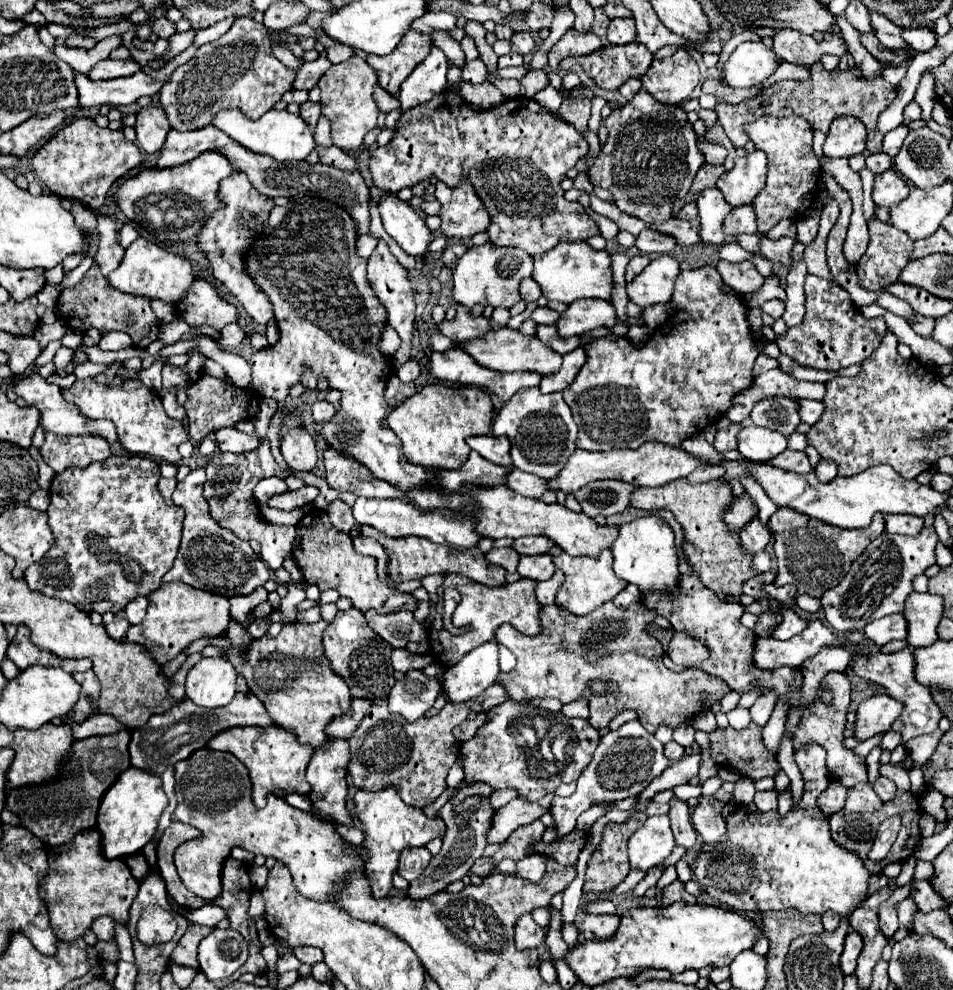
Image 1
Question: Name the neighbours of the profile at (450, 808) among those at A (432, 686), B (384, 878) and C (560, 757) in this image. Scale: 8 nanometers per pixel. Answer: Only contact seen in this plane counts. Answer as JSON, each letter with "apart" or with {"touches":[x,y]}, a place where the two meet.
{"A":"apart","B":{"touches":[445,827]},"C":{"touches":[483,782]}}

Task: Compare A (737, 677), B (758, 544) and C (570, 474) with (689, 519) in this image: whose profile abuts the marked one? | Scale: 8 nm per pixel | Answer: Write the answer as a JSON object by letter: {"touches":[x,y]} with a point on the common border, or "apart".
{"A":{"touches":[704,583]},"B":{"touches":[742,546]},"C":{"touches":[660,485]}}

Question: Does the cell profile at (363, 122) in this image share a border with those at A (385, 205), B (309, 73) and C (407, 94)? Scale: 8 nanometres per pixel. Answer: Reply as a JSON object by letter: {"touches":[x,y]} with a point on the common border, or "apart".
{"A":"apart","B":{"touches":[322,74]},"C":"apart"}

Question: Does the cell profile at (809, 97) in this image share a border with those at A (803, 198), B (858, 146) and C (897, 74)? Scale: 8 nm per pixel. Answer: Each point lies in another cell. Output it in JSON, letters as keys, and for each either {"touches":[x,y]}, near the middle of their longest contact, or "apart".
{"A":{"touches":[776,117]},"B":{"touches":[854,117]},"C":{"touches":[888,82]}}

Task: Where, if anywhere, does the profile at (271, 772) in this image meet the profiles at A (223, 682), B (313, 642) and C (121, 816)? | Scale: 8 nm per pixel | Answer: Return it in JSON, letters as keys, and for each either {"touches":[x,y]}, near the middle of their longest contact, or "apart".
{"A":"apart","B":{"touches":[295,735]},"C":"apart"}

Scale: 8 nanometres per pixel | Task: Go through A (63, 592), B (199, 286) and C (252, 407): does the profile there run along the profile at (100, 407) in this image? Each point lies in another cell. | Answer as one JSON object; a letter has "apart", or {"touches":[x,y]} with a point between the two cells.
{"A":{"touches":[146,456]},"B":"apart","C":{"touches":[187,431]}}

